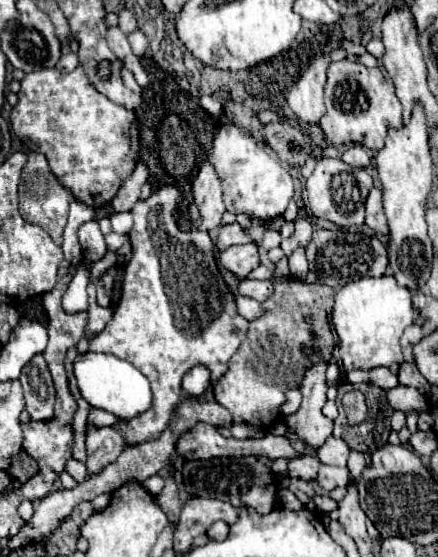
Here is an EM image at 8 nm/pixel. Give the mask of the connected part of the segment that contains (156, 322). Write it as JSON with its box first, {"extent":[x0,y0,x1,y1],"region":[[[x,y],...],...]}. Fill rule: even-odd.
{"extent":[89,184,249,446],"region":[[[167,184],[155,190],[149,198],[137,200],[135,206],[131,208],[131,214],[135,218],[135,226],[129,234],[133,244],[133,258],[125,266],[121,300],[105,330],[89,342],[91,352],[105,352],[121,360],[127,360],[135,368],[139,368],[151,382],[153,408],[149,408],[149,412],[143,412],[139,418],[127,422],[125,429],[127,446],[149,442],[161,436],[179,404],[181,378],[193,366],[201,364],[209,368],[211,382],[215,384],[227,372],[227,364],[241,346],[241,342],[245,340],[249,328],[249,322],[237,312],[235,294],[229,290],[217,268],[209,232],[205,230],[183,232],[177,228],[175,204],[179,196],[181,190],[175,184]]]}

